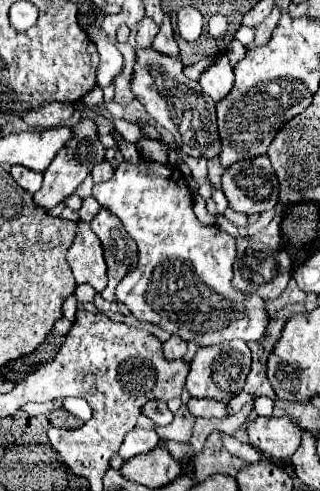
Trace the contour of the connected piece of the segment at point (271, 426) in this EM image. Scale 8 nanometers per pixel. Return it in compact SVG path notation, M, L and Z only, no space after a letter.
M283 416L283 418L255 418L247 424L247 432L251 438L251 444L259 448L261 452L273 456L273 458L291 458L295 450L299 448L301 434L299 426Z

